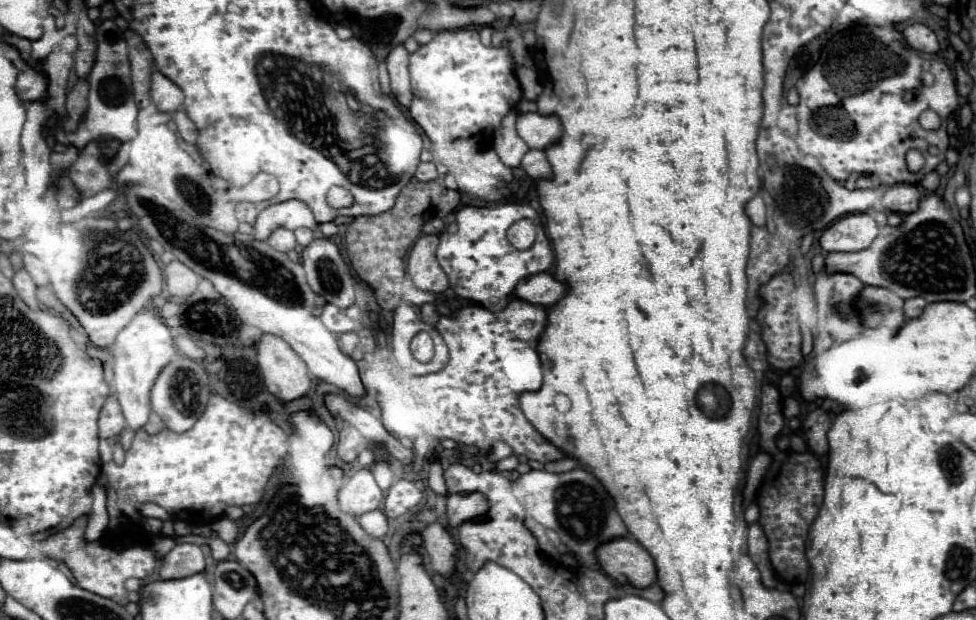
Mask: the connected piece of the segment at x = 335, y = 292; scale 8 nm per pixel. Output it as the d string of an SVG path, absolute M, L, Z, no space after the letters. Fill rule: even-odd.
M313 239L301 253L301 265L307 275L309 287L323 295L327 303L349 307L355 299L355 279L345 265L339 247L333 239Z

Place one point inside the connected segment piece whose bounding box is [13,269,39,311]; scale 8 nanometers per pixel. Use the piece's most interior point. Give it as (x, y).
(22, 280)

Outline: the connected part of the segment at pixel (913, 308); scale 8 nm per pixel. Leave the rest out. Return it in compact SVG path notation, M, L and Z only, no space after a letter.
M911 297L905 301L905 307L903 307L903 313L907 319L913 319L913 317L919 317L925 309L927 301L923 301L923 297Z

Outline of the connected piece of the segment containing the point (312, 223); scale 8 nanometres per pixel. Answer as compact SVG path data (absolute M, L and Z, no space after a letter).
M283 201L277 205L269 205L263 209L257 217L255 223L255 239L265 241L275 229L285 227L285 229L299 229L307 227L311 231L319 229L319 223L315 221L309 205L303 205L303 201Z

